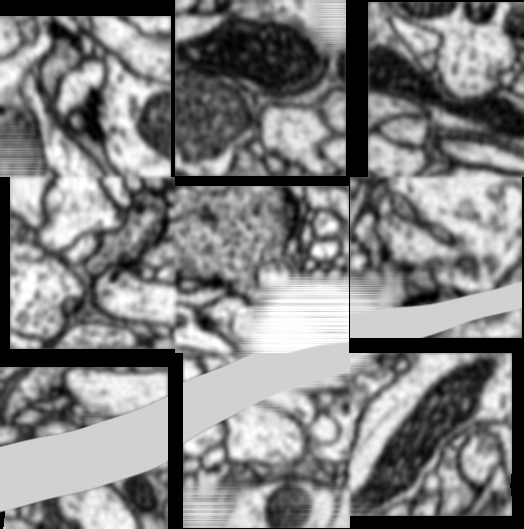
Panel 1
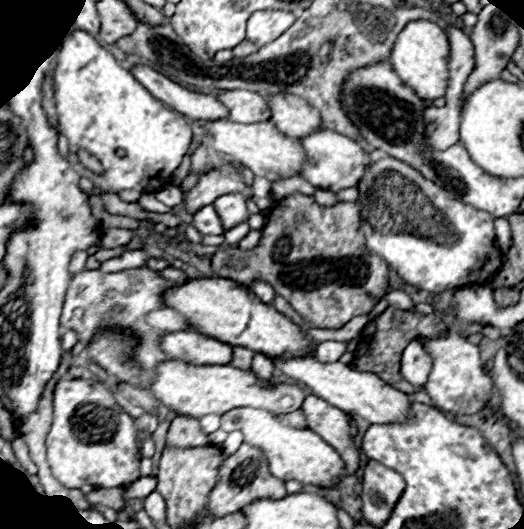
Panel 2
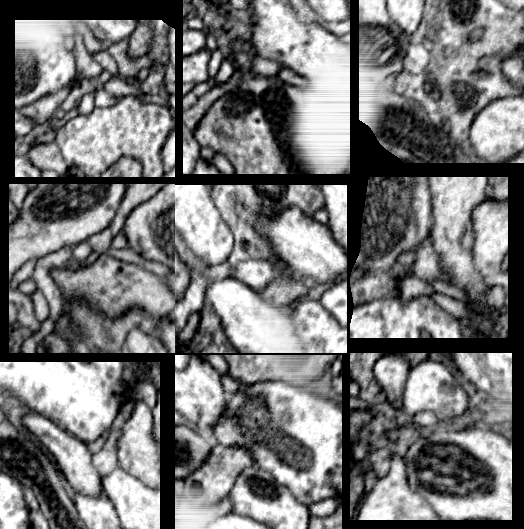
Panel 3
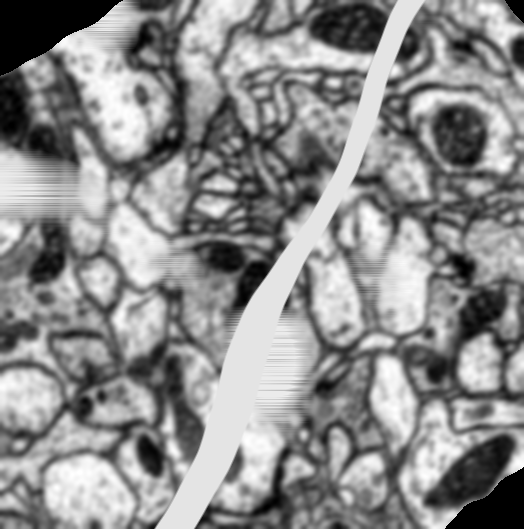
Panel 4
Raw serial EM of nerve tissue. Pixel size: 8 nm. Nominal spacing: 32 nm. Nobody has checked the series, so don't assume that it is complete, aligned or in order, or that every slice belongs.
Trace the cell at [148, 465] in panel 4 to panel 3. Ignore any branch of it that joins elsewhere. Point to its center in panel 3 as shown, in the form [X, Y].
[258, 495]

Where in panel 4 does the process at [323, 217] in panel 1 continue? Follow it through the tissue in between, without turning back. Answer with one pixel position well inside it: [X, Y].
[212, 205]

